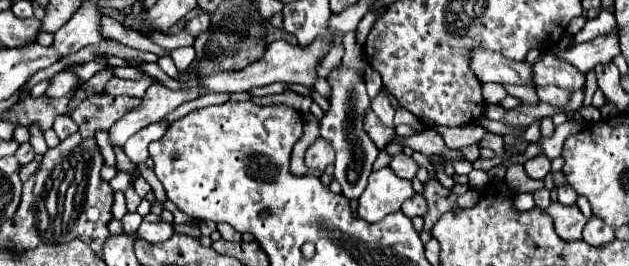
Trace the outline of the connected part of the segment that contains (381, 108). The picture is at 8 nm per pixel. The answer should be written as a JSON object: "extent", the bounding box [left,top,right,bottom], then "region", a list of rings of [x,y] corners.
{"extent":[372,94,394,128],"region":[[[378,94],[374,100],[372,100],[372,110],[376,112],[376,116],[382,120],[384,126],[388,128],[394,128],[394,108],[392,104],[388,102],[388,98],[384,98],[382,94]]]}

